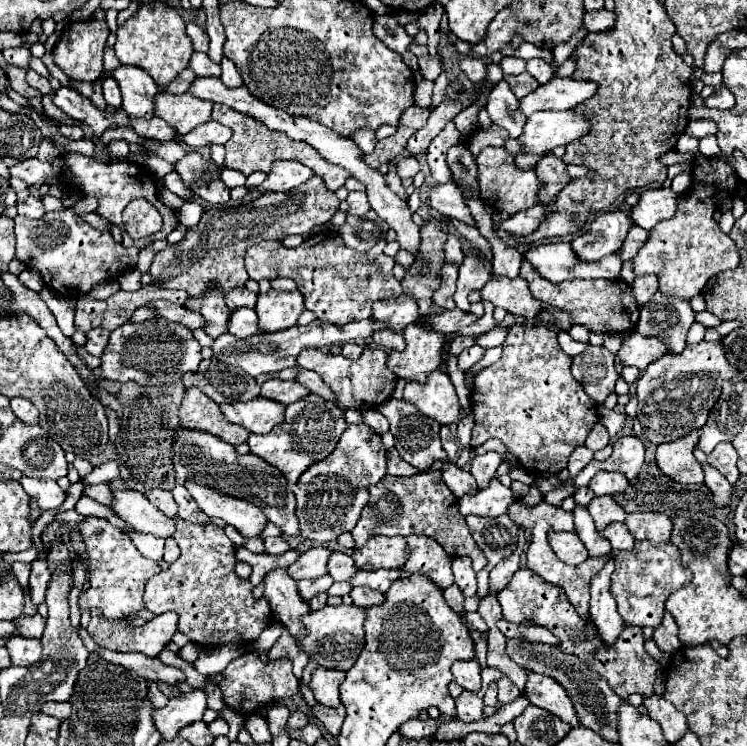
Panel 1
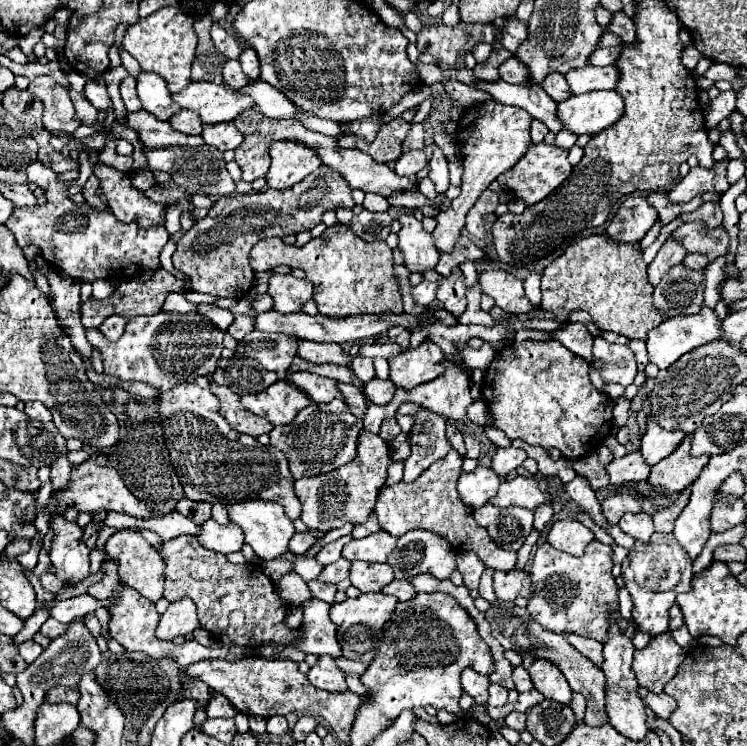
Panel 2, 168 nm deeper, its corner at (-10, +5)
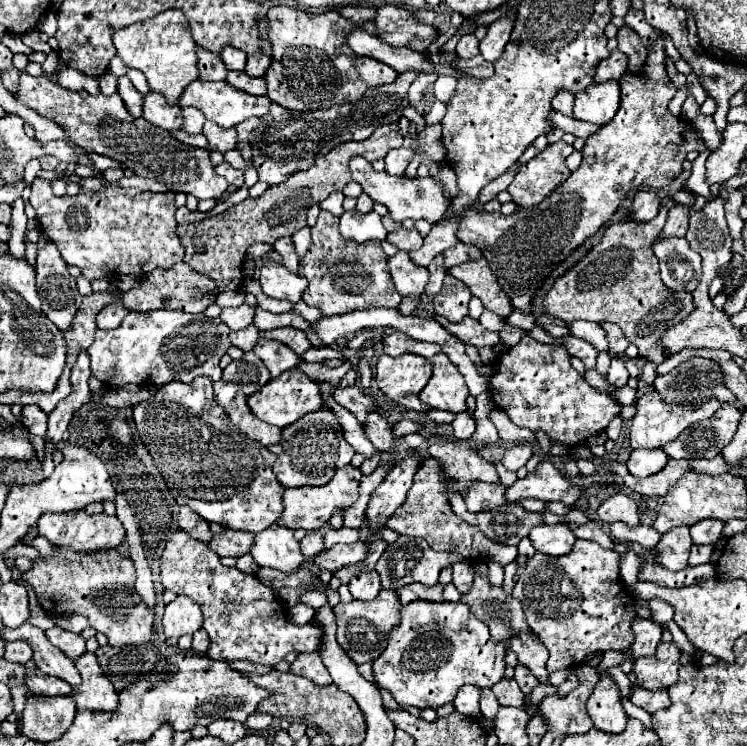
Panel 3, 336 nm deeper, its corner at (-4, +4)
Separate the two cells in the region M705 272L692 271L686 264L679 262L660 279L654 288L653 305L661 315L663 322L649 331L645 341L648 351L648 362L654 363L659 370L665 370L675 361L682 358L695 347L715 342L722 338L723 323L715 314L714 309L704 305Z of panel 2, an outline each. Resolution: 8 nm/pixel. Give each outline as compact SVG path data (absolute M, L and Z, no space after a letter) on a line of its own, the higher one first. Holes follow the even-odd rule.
M679 262L660 279L654 288L653 305L662 319L678 315L697 315L704 305L705 272L692 271Z
M703 305L697 315L678 315L669 320L663 320L659 326L649 331L645 341L648 351L648 362L654 363L659 370L665 370L675 361L682 358L695 347L705 345L705 343L715 342L715 339L722 338L724 332L723 323L715 314L714 309Z

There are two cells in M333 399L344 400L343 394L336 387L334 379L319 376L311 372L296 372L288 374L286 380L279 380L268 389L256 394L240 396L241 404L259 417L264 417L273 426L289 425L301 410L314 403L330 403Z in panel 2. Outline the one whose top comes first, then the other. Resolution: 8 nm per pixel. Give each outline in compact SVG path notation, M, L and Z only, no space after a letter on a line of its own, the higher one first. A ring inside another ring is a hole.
M296 372L288 374L286 380L287 383L303 390L303 394L314 403L330 403L333 399L344 400L334 379L311 372Z
M279 380L260 393L244 394L240 400L247 411L264 417L273 426L291 424L296 415L312 402L303 390L287 380Z

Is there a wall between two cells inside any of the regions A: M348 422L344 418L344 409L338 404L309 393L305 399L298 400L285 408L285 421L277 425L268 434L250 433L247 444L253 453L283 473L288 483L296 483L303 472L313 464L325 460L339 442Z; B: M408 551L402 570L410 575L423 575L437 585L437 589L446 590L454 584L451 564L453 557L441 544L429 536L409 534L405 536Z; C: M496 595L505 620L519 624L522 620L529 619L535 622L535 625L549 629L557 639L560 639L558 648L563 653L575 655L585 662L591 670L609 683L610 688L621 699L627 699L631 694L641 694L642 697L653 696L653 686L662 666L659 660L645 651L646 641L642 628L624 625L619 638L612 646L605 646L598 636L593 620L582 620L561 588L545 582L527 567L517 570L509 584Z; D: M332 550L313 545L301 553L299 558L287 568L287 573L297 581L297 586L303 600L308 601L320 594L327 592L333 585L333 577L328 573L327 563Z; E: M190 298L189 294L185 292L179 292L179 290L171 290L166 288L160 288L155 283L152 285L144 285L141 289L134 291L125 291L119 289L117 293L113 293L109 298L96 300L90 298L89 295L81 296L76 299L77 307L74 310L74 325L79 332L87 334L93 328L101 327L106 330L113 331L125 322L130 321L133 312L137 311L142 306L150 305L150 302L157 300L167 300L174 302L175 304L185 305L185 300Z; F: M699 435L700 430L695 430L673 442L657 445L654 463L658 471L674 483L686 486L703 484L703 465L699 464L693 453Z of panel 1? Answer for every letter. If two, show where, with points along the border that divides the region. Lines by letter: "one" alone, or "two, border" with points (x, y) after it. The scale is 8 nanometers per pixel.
A: one
B: one
C: one
D: two, border (327, 573), (315, 579), (304, 578), (297, 581)
E: one
F: one

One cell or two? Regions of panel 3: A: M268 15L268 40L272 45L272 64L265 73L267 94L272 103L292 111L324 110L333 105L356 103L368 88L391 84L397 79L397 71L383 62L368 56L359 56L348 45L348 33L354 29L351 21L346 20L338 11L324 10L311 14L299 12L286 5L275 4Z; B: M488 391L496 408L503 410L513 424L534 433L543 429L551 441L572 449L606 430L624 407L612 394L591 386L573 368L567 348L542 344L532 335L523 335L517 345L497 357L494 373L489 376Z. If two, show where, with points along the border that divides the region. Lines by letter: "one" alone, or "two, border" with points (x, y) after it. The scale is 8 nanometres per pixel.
A: one
B: one

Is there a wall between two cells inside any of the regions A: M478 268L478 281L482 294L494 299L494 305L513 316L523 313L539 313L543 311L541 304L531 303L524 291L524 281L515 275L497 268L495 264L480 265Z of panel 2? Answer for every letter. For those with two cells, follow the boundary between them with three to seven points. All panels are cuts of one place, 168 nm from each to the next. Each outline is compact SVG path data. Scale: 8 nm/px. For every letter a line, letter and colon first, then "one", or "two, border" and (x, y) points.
A: one

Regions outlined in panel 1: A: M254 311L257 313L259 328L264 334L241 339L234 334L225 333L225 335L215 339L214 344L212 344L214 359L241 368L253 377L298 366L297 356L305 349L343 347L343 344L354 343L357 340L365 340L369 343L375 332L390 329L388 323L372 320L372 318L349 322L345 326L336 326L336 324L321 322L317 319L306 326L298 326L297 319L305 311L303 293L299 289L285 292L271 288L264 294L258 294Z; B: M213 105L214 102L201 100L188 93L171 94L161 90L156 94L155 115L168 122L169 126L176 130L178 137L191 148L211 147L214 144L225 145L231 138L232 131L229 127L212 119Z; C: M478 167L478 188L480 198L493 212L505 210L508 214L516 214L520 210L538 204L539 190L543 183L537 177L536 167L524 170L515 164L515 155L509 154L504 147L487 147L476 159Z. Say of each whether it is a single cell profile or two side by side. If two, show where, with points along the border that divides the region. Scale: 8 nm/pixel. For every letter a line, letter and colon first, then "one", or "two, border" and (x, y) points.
A: two, border (296, 325), (280, 329), (264, 333)
B: two, border (211, 120), (197, 125), (181, 138)
C: one

